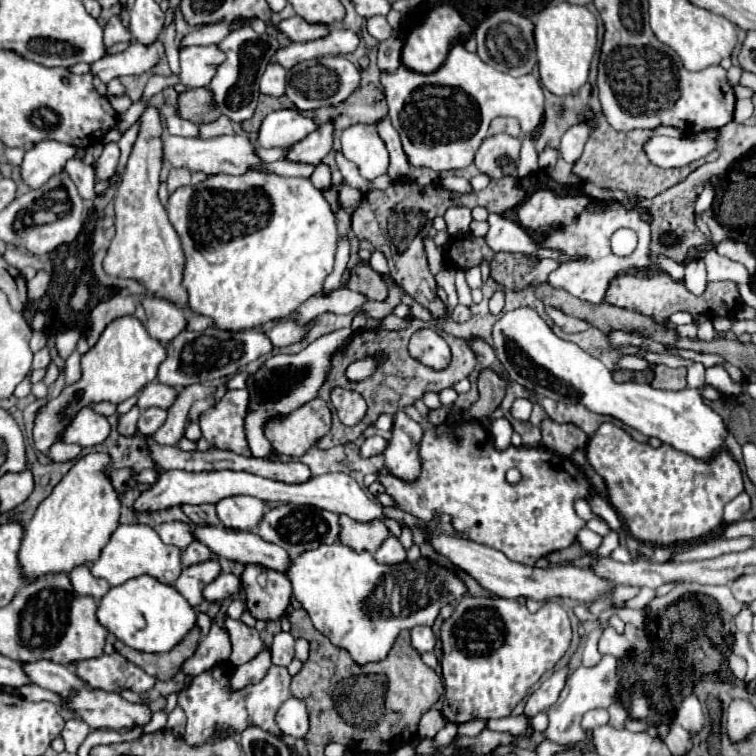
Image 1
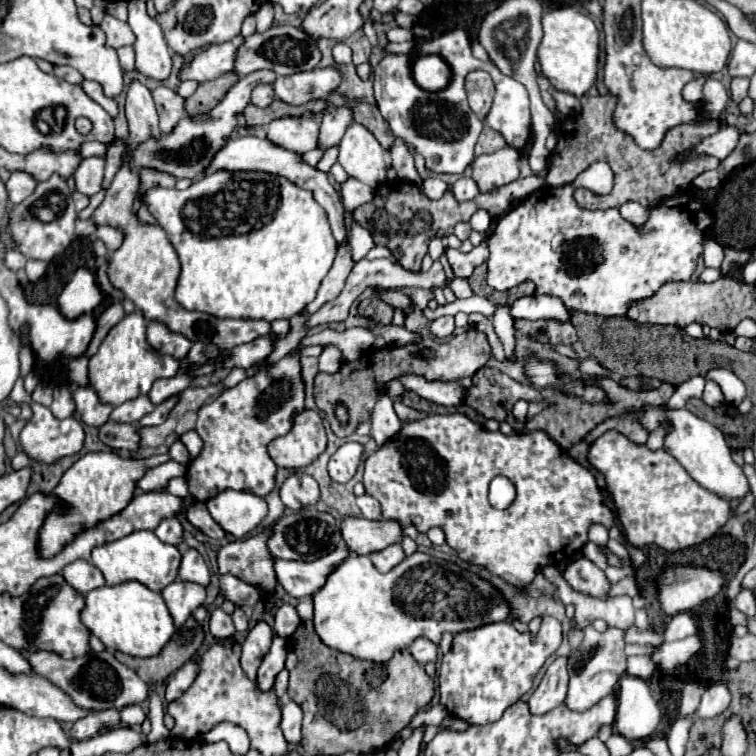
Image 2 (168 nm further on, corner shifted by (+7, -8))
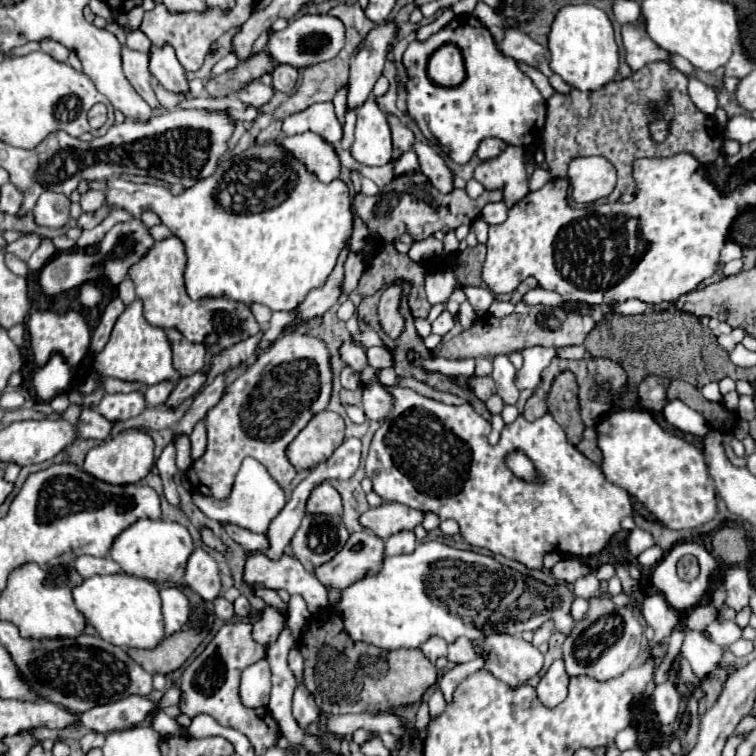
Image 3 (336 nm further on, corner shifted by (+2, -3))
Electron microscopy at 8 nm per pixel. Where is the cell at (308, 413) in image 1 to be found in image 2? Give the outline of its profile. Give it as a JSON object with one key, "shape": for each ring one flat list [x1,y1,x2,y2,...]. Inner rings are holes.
{"shape":[[302,410,300,414,296,414,292,430,268,444,268,454,274,460,274,464,278,468,290,468,290,470,308,466,324,450,326,450,326,430,324,430,324,422,316,410]]}

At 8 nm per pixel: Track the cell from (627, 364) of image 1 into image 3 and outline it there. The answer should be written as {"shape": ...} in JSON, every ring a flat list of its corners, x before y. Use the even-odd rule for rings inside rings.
{"shape":[[571,345,571,347,559,347,557,355,561,359,581,359,583,357,583,345]]}

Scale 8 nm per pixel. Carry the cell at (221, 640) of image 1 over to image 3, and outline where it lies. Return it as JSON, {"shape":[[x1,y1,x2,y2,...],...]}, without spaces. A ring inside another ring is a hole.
{"shape":[[173,685,161,701,151,701,147,697,129,695,121,701,97,705,85,713,81,713,81,723,97,733,111,733,119,729,129,729,139,725,145,717,149,717,157,709,165,709,169,705,177,705,181,699,181,691]]}

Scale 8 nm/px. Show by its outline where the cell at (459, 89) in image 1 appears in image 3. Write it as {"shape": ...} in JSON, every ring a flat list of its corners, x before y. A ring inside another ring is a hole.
{"shape":[[457,15,439,33,431,35,427,41,413,41,407,47,407,71,409,97,417,97,423,105,431,133,437,137,439,147,455,163,465,165,477,151,481,139,497,137,507,145,529,147,541,137,545,125,545,99,529,77,505,57,489,33,489,29,473,15],[453,43,461,49,465,61,465,81,457,87,439,87,427,75,427,61,435,49],[487,73,487,77,485,77],[491,73,491,79,489,79]]}

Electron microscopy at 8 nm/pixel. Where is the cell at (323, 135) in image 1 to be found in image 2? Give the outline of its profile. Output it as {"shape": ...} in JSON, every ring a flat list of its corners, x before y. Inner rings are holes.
{"shape":[[348,106,332,108,328,114,320,118,320,136,318,136,318,148,328,150,332,146,338,146,346,128,352,124,352,110]]}

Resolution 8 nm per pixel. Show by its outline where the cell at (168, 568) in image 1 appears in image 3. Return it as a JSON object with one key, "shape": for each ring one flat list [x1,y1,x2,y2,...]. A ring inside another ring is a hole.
{"shape":[[141,519,135,525,131,525,129,529,125,529,113,543,111,547,111,559,115,559,121,569,127,575,135,575,135,577,145,577,149,581,181,581,185,575,185,567,187,567,187,559,193,553,195,545,193,539,187,531,187,527,179,525,179,523,171,523,171,521,163,521,163,519]]}

